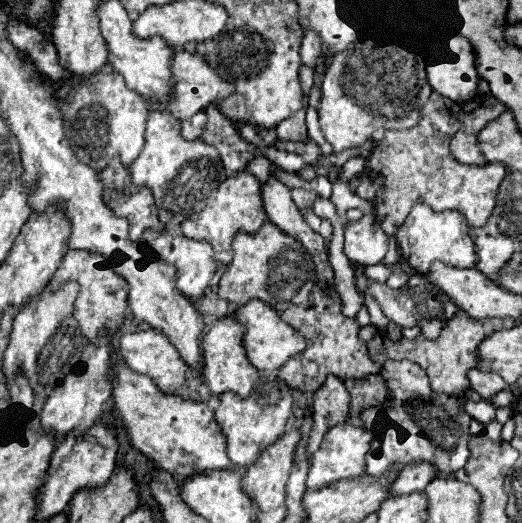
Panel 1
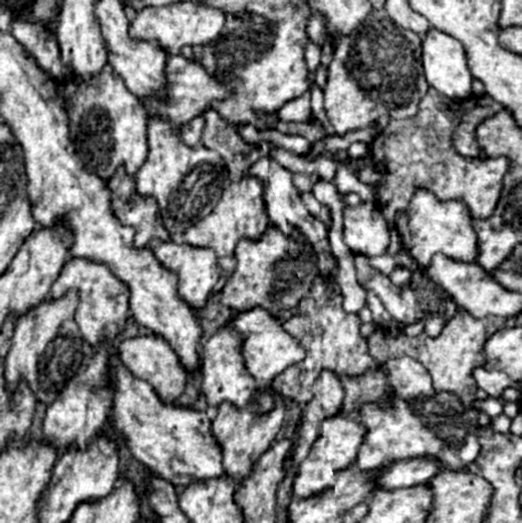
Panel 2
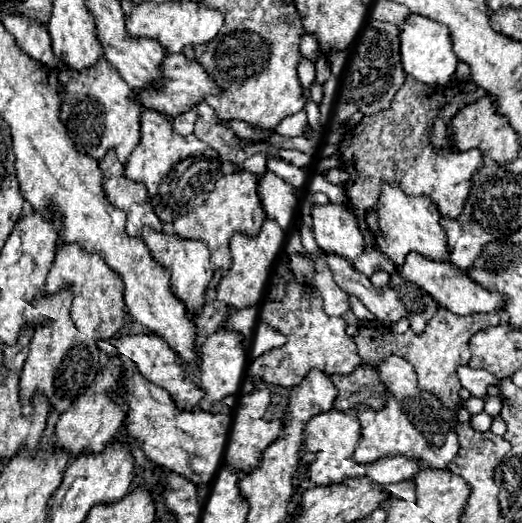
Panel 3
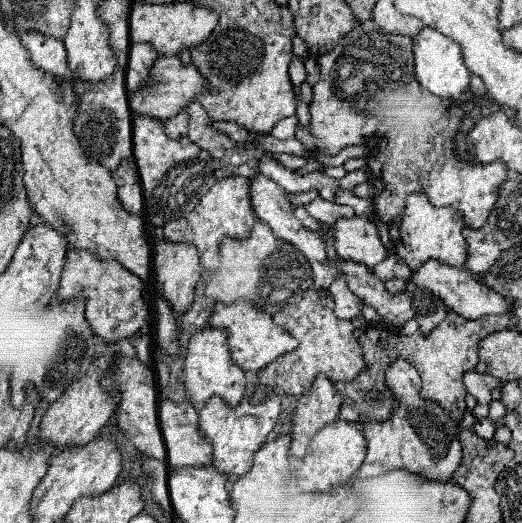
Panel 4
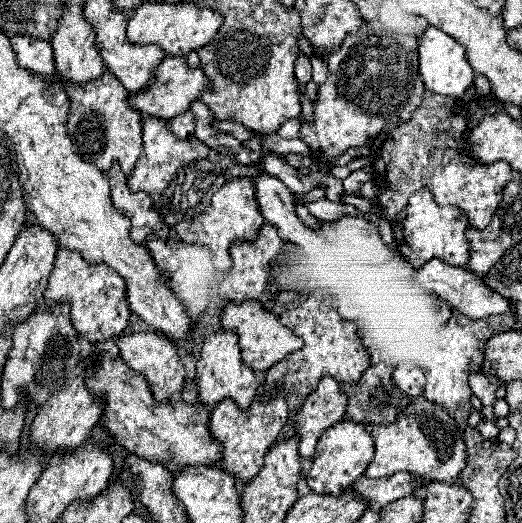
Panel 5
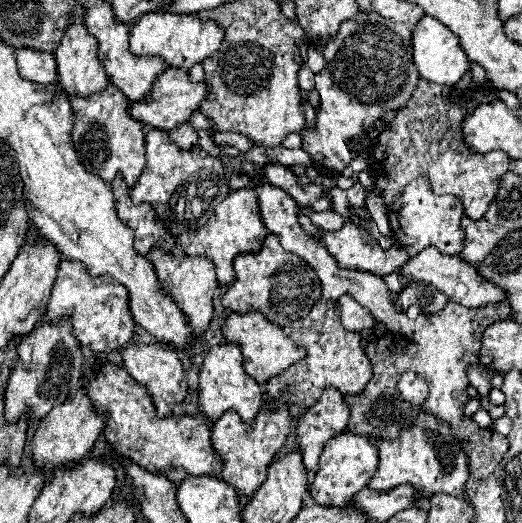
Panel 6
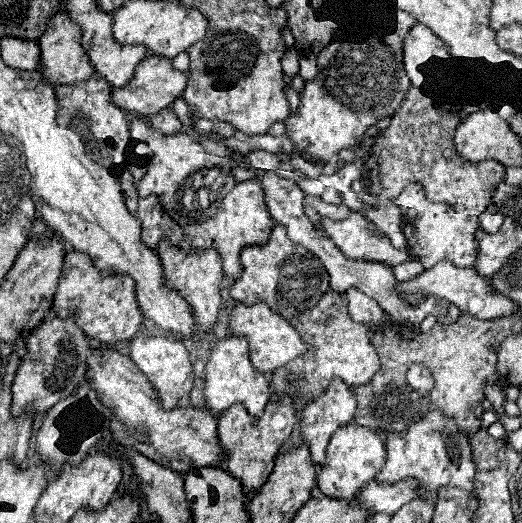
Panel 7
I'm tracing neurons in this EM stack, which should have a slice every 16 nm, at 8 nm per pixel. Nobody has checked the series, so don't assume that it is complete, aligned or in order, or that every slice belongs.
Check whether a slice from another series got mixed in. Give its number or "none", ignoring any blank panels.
none

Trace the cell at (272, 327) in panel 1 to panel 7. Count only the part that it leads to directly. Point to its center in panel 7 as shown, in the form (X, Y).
(273, 341)

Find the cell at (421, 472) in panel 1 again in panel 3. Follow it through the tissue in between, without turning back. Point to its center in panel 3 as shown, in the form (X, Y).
(395, 468)

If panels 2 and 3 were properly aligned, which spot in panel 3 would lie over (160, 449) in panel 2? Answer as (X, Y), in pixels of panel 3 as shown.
(178, 449)

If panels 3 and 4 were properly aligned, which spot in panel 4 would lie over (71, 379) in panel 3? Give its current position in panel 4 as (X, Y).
(65, 367)

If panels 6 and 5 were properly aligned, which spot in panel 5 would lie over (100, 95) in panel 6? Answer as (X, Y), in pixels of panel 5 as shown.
(96, 84)

